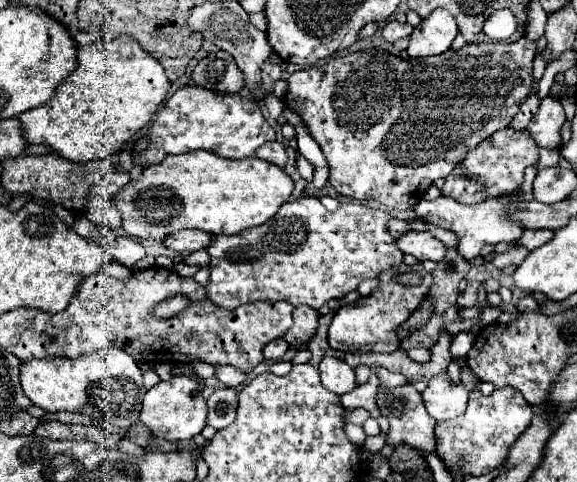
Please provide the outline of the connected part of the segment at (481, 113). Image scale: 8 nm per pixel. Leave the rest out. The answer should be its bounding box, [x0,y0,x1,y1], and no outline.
[284,37,536,209]

